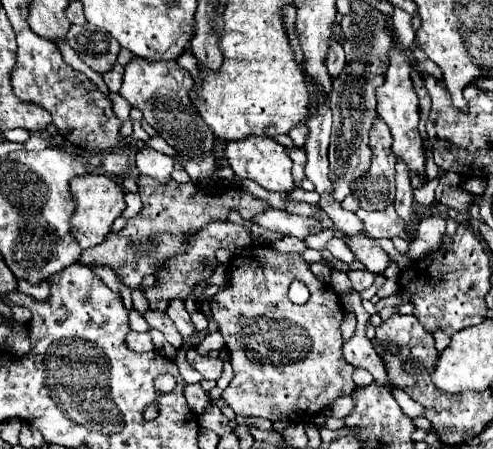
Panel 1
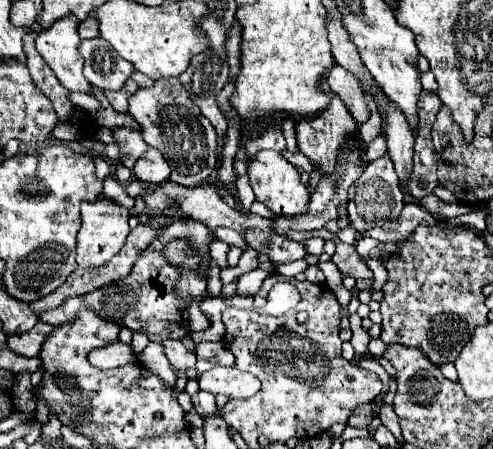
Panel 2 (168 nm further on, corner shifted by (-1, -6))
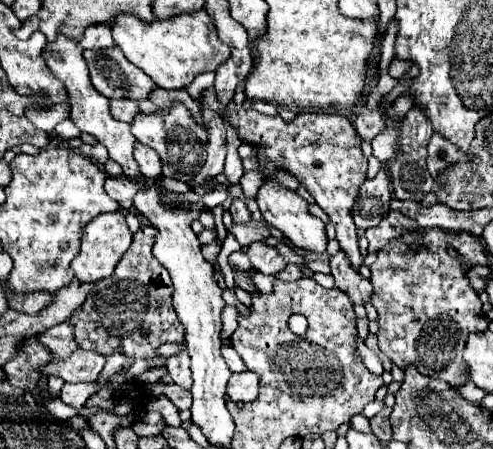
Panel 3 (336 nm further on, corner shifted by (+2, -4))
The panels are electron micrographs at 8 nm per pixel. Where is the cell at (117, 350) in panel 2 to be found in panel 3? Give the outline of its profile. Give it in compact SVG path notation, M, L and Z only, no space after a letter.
M76 349L64 361L58 359L50 361L46 367L42 367L42 373L62 377L66 383L82 383L82 381L96 381L102 367L104 367L104 355Z

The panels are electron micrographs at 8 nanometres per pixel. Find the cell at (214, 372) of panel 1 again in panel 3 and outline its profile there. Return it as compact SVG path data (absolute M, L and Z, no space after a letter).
M244 371L244 373L232 373L230 381L228 381L228 397L232 401L240 401L240 403L248 403L254 401L258 397L258 375L252 371Z

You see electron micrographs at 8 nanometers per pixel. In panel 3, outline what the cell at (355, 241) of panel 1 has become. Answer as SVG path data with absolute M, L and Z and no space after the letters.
M342 251L330 259L330 269L336 289L344 291L354 305L366 305L372 301L372 283L364 279L356 269L352 269L348 257L344 257Z

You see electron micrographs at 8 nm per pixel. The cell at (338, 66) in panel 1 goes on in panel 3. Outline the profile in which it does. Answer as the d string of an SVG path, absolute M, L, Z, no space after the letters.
M362 105L362 111L356 117L354 127L364 141L372 141L384 129L384 119L378 111L370 111L370 109L366 109L366 105Z

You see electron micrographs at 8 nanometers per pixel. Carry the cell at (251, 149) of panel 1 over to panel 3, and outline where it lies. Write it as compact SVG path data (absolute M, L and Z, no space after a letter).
M264 181L264 185L260 187L260 191L256 195L256 201L258 201L258 207L262 211L264 221L270 223L270 227L280 229L282 235L294 247L304 249L304 251L312 251L312 253L324 253L326 251L328 237L326 237L324 221L320 221L308 213L308 203L296 191L290 191L276 181Z

